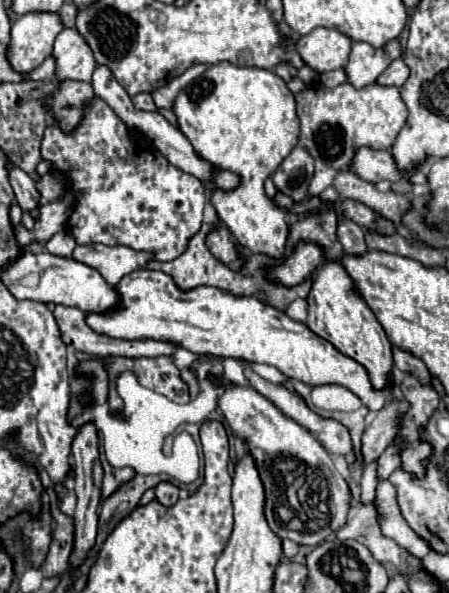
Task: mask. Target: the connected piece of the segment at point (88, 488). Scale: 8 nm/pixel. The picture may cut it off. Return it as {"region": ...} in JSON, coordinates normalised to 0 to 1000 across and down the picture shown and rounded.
{"region":[[[192,713],[174,723],[174,734],[160,747],[160,788],[169,804],[169,865],[165,865],[165,926],[156,939],[156,960],[174,960],[192,946],[192,933],[214,912],[214,885],[218,885],[218,855],[227,835],[227,784],[218,774],[218,730],[205,713]]]}

